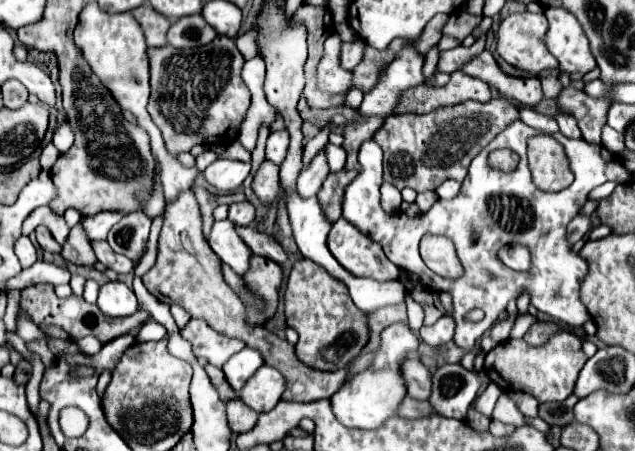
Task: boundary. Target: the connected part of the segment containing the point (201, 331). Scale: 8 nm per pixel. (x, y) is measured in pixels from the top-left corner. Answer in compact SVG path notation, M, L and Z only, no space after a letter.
M192 318L182 330L182 338L192 344L198 358L206 358L214 366L222 366L230 356L238 354L246 344L238 338L228 338L214 332L202 318Z

